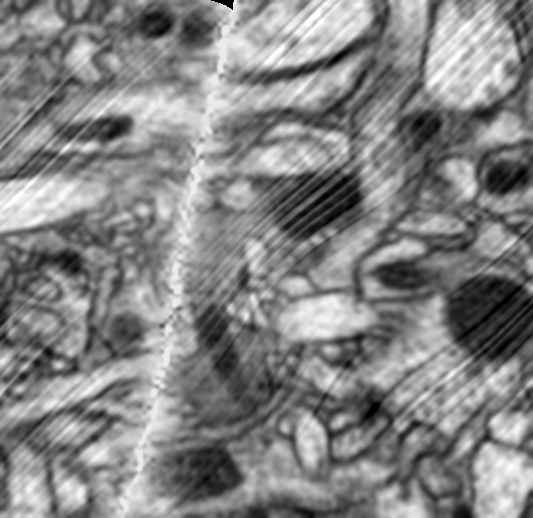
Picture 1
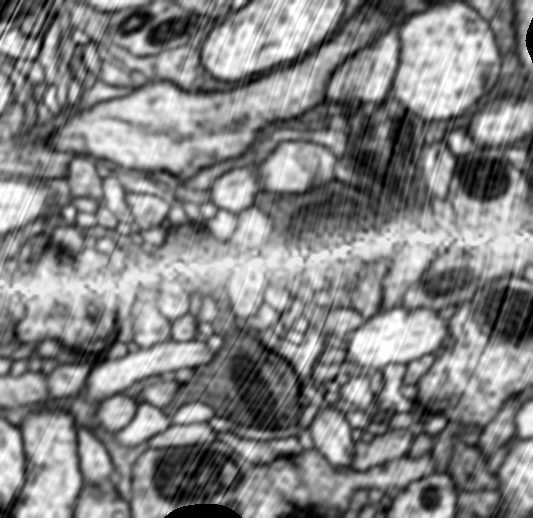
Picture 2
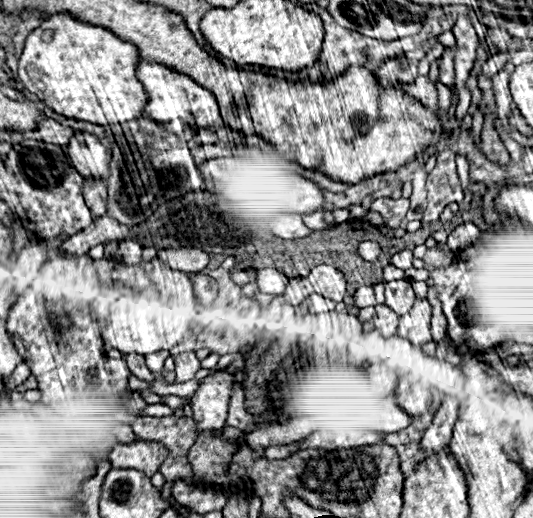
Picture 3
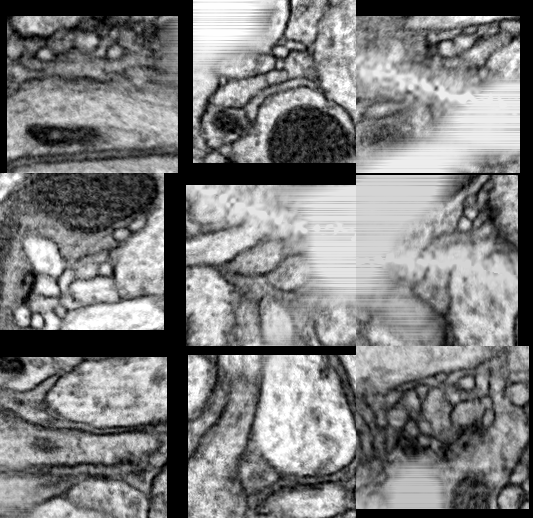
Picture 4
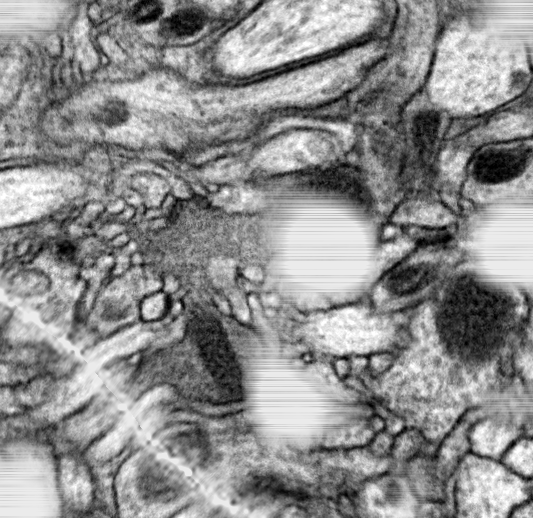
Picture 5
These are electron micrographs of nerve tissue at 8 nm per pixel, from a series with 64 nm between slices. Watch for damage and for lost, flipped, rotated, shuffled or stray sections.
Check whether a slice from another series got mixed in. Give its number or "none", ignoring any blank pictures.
none

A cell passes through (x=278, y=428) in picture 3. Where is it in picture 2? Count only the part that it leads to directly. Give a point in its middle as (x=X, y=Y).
(x=222, y=426)

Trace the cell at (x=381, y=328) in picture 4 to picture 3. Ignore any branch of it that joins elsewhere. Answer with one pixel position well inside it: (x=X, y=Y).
(x=140, y=507)

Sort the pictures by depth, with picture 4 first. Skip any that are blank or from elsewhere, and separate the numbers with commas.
4, 1, 5, 2, 3

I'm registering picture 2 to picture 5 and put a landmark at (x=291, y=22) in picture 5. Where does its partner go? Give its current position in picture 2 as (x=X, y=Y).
(x=271, y=24)

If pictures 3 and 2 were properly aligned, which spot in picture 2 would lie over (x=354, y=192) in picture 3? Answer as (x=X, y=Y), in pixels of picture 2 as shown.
(x=185, y=187)

